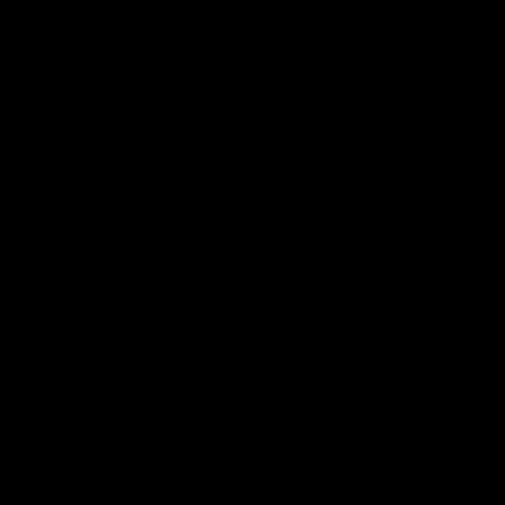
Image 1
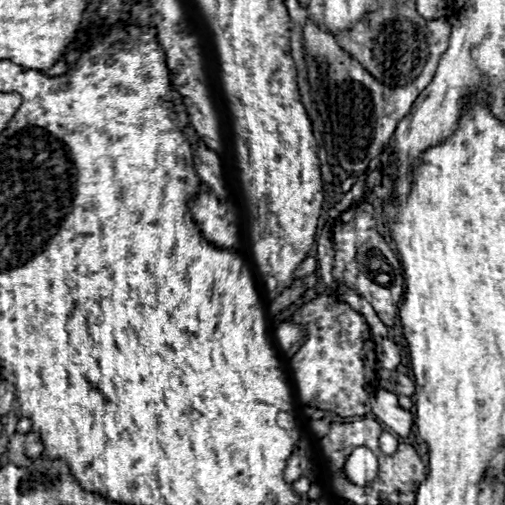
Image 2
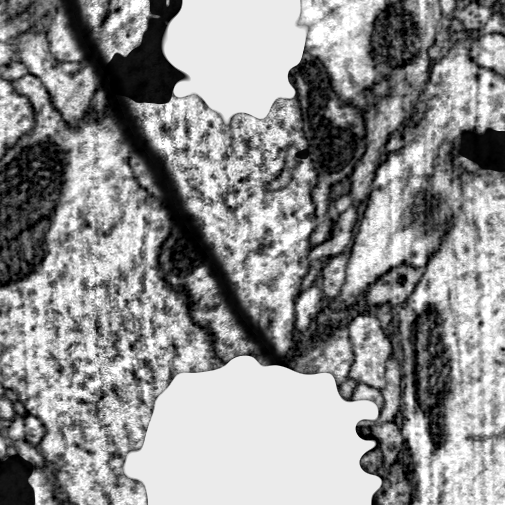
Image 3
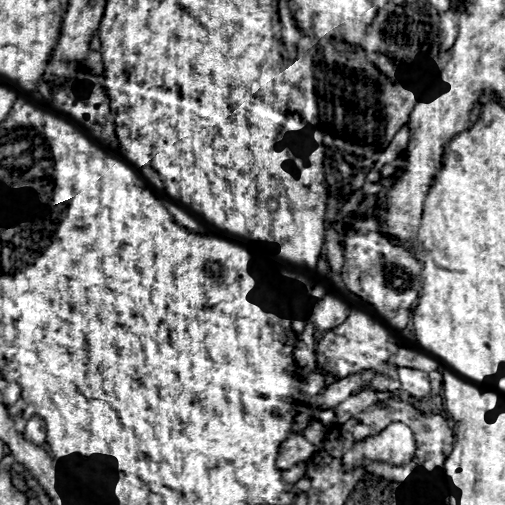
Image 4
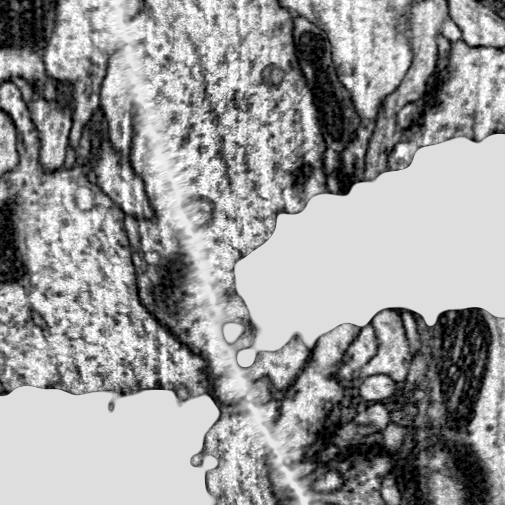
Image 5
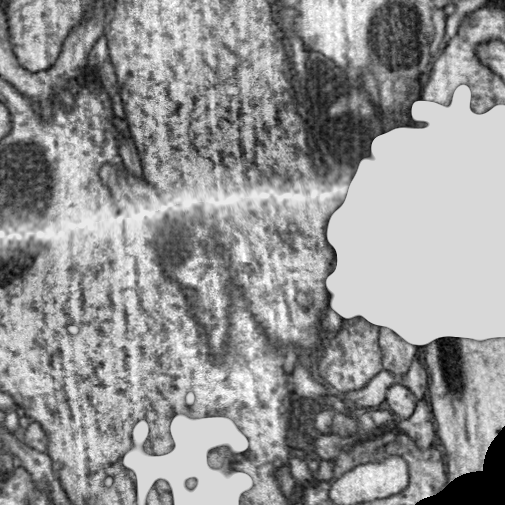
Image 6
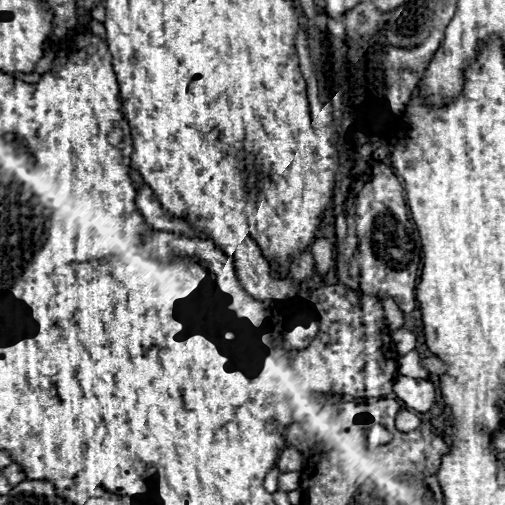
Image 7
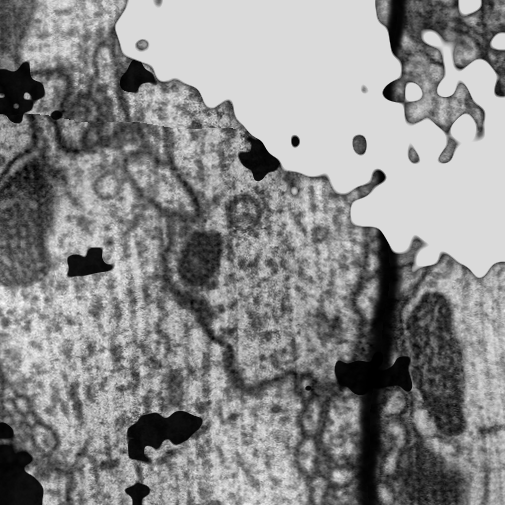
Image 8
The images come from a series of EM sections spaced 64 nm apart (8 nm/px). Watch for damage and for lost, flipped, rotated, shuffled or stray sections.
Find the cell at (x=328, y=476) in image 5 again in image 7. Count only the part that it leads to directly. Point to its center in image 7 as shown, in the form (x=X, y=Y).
(x=377, y=437)

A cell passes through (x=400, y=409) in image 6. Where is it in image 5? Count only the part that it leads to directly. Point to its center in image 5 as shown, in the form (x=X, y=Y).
(x=377, y=388)

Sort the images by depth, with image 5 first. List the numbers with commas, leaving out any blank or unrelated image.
5, 8, 3, 6, 4, 2, 7

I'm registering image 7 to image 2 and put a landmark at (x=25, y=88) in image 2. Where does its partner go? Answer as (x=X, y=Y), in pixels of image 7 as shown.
(x=6, y=97)

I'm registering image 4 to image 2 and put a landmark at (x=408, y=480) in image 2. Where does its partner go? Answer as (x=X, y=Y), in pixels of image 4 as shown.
(x=440, y=450)

